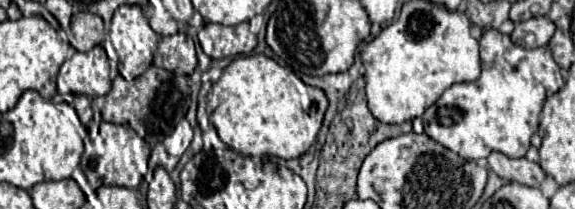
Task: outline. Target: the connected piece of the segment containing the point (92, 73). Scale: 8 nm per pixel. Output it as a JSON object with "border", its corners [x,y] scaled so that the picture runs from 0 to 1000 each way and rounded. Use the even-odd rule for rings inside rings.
{"border":[[[165,220],[155,249],[130,249],[127,278],[110,297],[99,364],[103,450],[144,450],[169,469],[190,431],[190,278],[179,220]]]}

